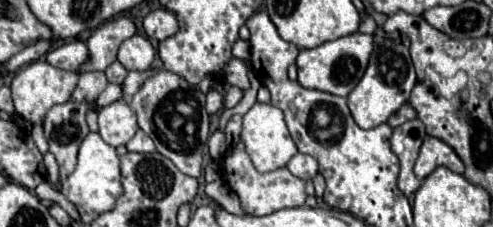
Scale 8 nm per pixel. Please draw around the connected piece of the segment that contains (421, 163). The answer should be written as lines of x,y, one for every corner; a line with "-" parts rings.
426,136
424,144
420,148
420,156
416,160
416,166
414,166
414,174
418,180
424,180
438,166
446,166
456,174
464,174
464,164
456,156
456,152
446,142

